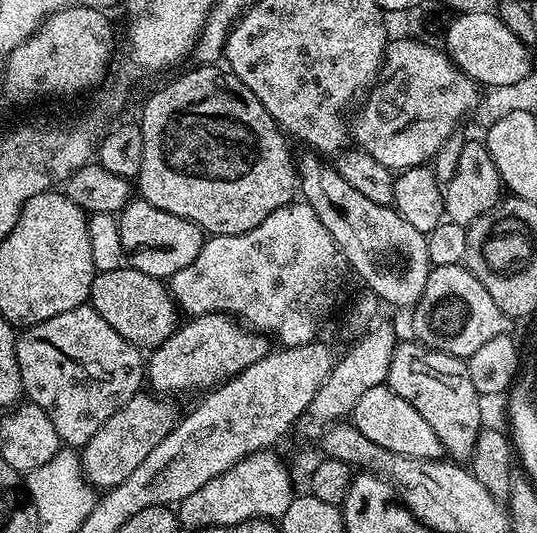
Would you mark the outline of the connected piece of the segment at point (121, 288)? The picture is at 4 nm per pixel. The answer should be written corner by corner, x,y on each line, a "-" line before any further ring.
122,265
110,271
96,272
93,284
89,287
88,302
99,313
99,317
103,317
103,321
107,321
107,325
111,325
115,333
119,333
119,337
134,343
139,349
157,347
163,341
167,341
167,337
171,337
171,333
179,326
179,318
177,319
179,308
168,286
162,280
151,277
147,273
139,273
139,269
128,265

